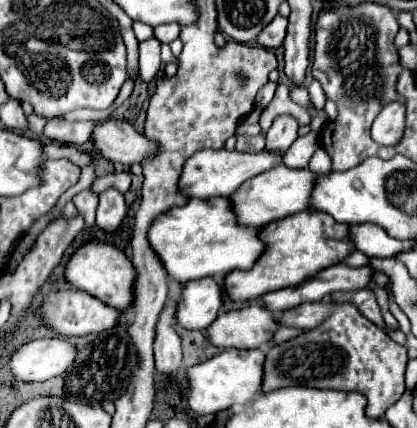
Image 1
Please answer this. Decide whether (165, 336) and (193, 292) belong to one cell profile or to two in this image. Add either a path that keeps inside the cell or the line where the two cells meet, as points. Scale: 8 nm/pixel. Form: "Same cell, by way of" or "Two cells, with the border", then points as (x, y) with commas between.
Two cells, with the border (176, 327), (177, 321), (175, 320), (175, 312), (176, 307), (178, 306), (180, 295), (182, 294), (183, 284)

